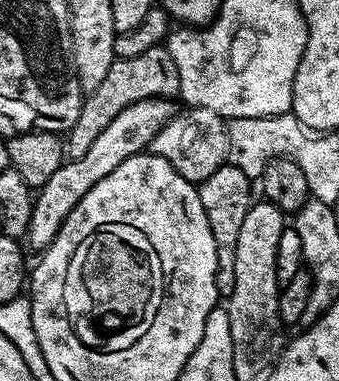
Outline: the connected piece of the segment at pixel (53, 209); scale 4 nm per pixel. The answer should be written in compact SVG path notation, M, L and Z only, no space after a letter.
M155 96L142 102L134 102L134 106L126 106L126 110L122 110L122 114L118 114L118 118L114 118L114 122L110 122L110 126L106 126L106 130L102 130L98 138L94 138L90 150L86 150L82 158L67 159L60 164L58 170L43 184L33 199L31 218L24 237L30 250L32 248L42 252L48 248L57 236L62 222L71 210L74 210L74 206L82 202L82 198L86 198L86 194L90 194L90 190L98 186L98 182L102 182L102 178L106 178L110 170L122 166L126 158L141 155L151 145L152 140L162 130L162 126L166 126L172 117L177 115L178 108L172 103L171 99Z

